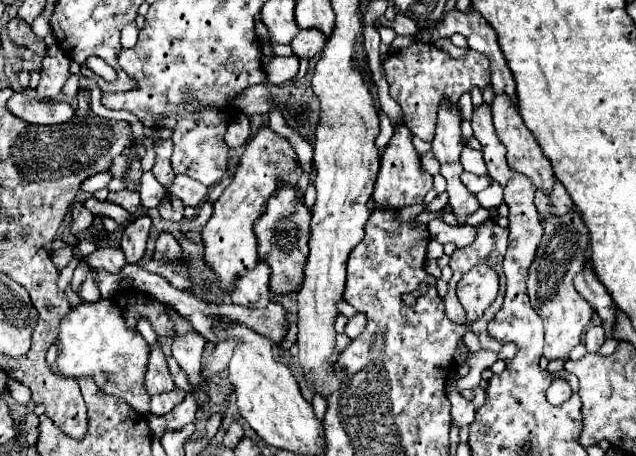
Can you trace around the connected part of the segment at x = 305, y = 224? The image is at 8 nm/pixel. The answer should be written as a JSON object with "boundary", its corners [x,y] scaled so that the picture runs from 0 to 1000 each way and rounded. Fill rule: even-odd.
{"boundary":[[[465,410],[437,414],[418,450],[415,471],[403,485],[399,511],[406,524],[406,564],[425,586],[425,638],[434,647],[465,643],[478,616],[478,586],[484,568],[484,520],[487,520],[491,467],[478,454],[478,432]]]}

